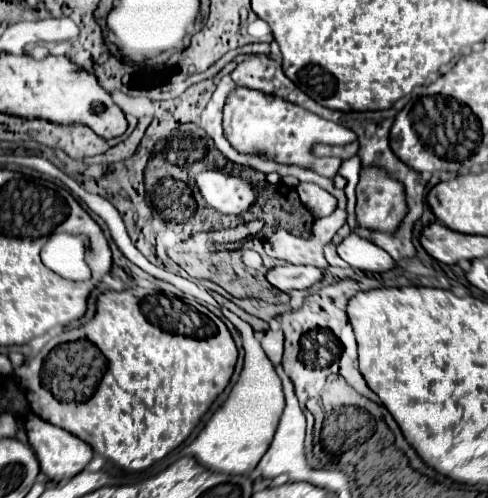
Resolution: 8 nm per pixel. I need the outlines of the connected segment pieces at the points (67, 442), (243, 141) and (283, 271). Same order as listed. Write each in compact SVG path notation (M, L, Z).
M30 414L26 418L26 430L28 430L28 440L30 446L34 448L34 454L40 462L40 470L52 480L52 482L64 482L70 480L72 476L76 476L80 470L86 468L86 464L92 460L94 450L88 442L72 436L70 432L56 428L54 424L48 424L46 420L40 420L38 416Z
M236 88L228 96L224 106L224 136L240 154L256 154L278 164L294 164L326 178L338 174L342 160L336 157L312 156L310 146L314 142L348 144L356 140L356 134L346 126L324 120L318 114L308 112L302 106L296 106L282 98L248 88Z
M294 264L270 268L270 272L266 274L266 280L282 292L290 292L294 288L306 290L306 288L314 286L316 282L320 282L322 278L324 278L324 272L320 268L316 268L316 266L294 266Z

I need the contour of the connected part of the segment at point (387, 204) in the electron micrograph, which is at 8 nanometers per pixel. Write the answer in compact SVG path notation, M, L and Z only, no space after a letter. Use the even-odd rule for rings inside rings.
M364 166L364 168L361 168L356 187L356 204L356 226L358 228L388 232L388 234L394 234L400 228L400 224L404 222L404 218L410 210L408 202L406 202L404 184L400 180L392 178L380 166Z

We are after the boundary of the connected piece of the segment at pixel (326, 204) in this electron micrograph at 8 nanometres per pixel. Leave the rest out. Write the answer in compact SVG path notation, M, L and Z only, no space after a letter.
M302 182L296 188L302 204L314 214L314 218L322 218L322 216L330 216L336 210L336 198L332 194L328 194L326 190L322 190L318 184L308 184Z

